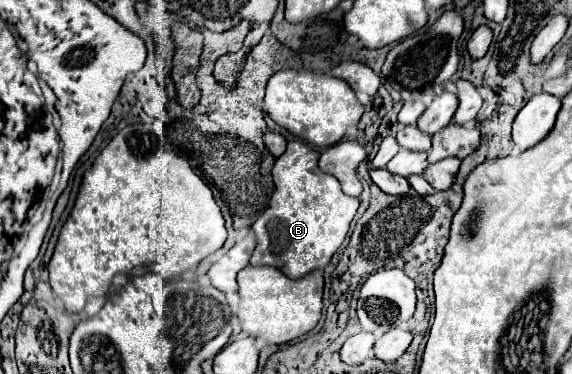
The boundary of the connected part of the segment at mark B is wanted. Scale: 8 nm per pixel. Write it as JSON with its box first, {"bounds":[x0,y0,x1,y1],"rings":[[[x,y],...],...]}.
{"bounds":[250,140,358,278],"rings":[[[292,140],[276,160],[272,168],[276,190],[264,214],[252,224],[258,242],[250,260],[254,266],[274,266],[288,278],[300,278],[316,268],[324,270],[344,242],[358,210],[358,198],[346,196],[338,180],[318,168],[318,158],[320,154],[314,148]]]}

